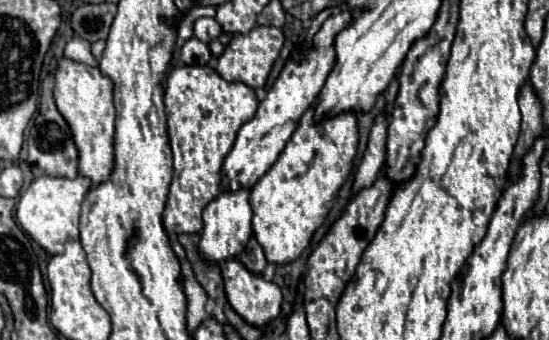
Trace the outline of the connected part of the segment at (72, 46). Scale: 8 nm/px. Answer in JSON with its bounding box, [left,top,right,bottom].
[65,37,99,67]

